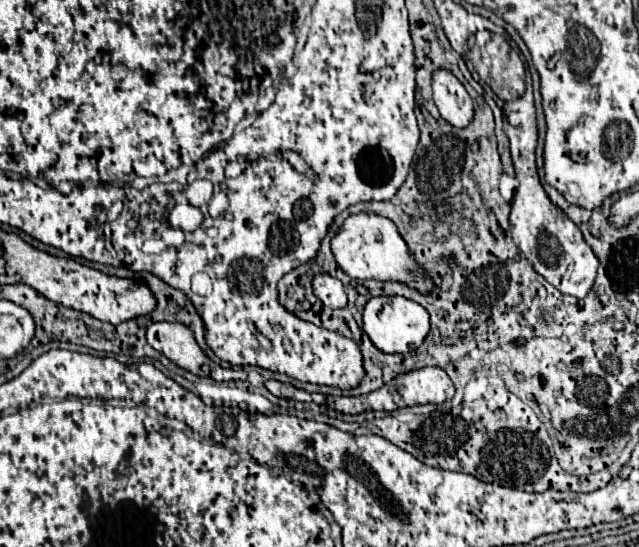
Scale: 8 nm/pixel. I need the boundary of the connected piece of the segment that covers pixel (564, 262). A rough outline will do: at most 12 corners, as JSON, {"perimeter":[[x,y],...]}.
{"perimeter":[[532,87],[498,101],[516,167],[512,239],[566,295],[600,261],[548,199],[536,169]]}

